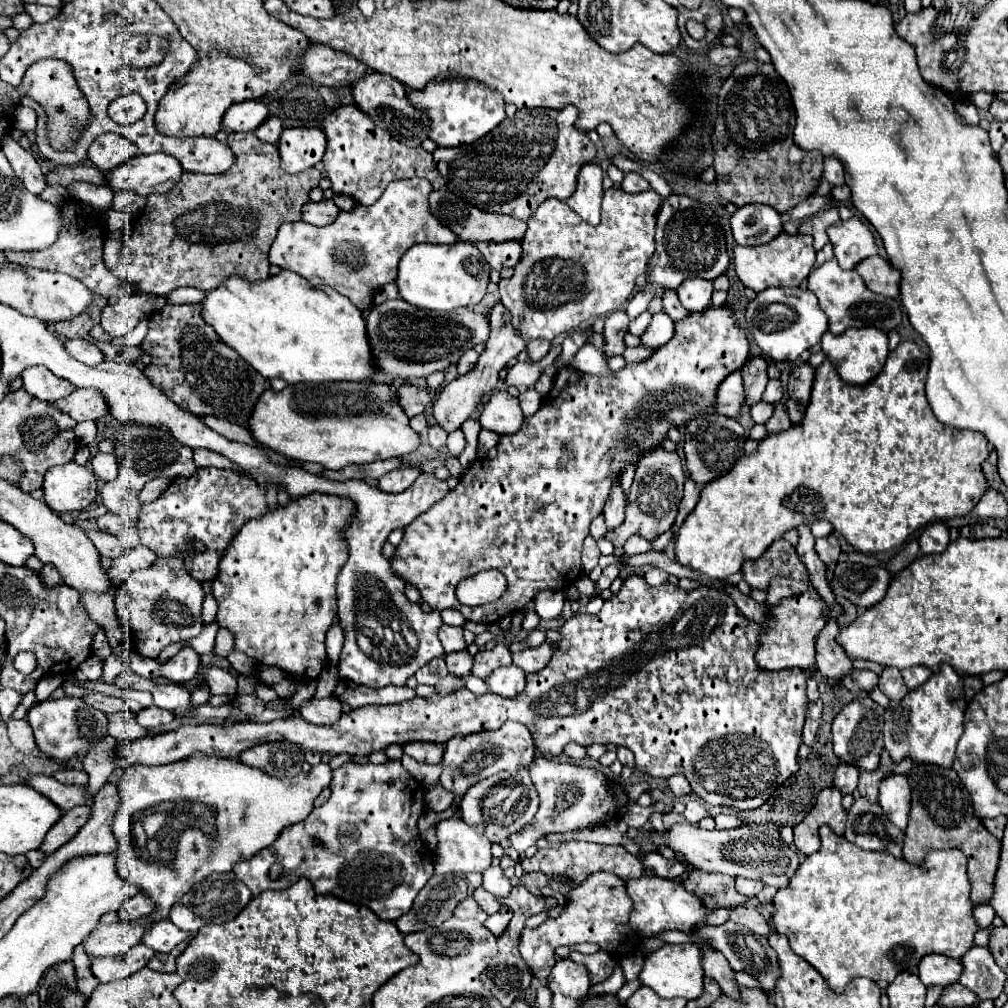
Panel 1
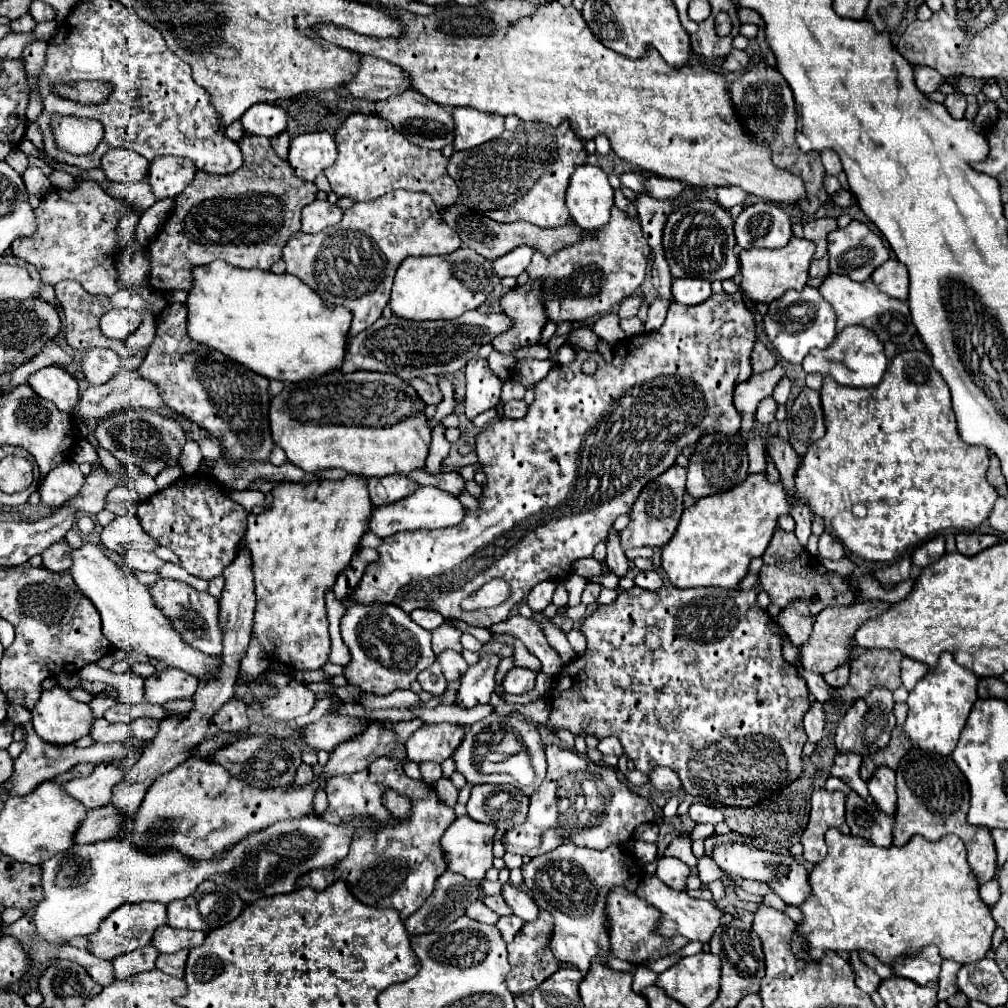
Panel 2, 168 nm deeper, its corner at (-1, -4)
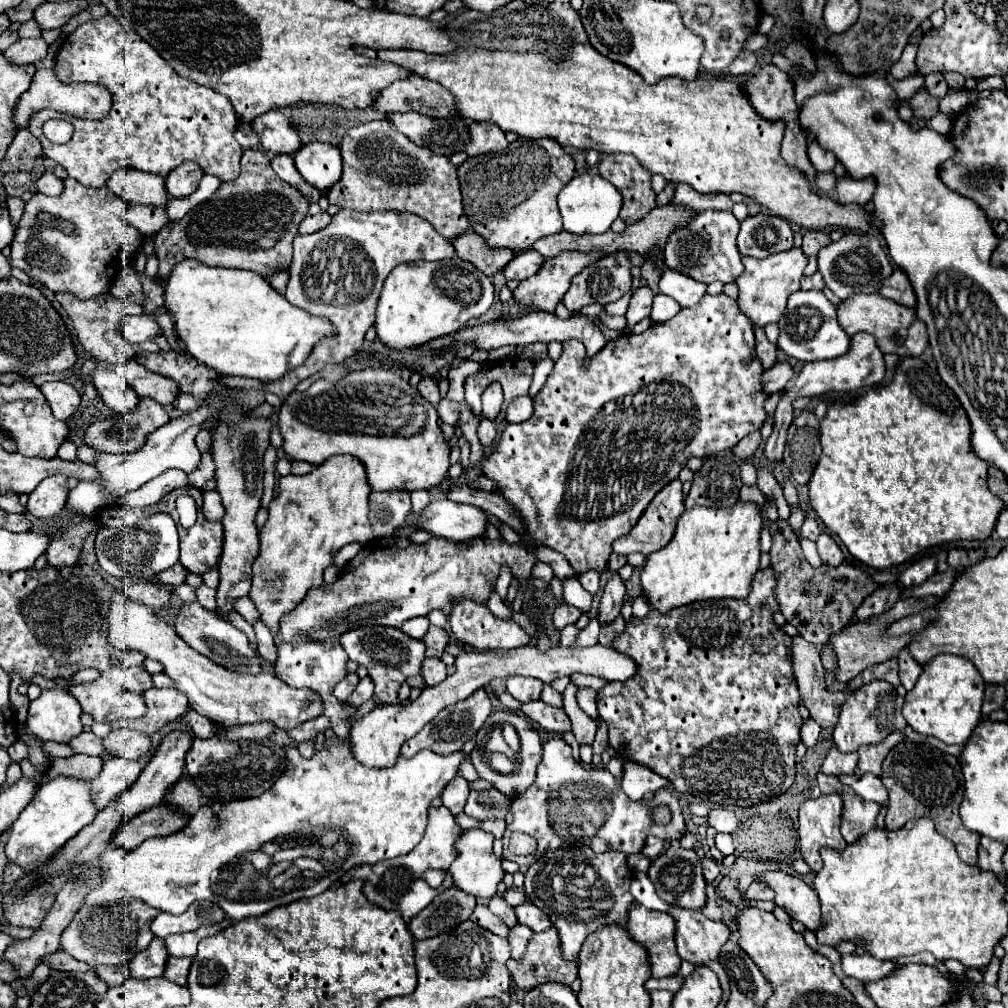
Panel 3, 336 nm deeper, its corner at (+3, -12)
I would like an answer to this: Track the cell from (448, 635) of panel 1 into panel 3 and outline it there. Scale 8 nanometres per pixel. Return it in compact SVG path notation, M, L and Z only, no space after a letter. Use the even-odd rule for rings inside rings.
M430 626L424 636L424 642L426 642L426 658L434 658L444 654L444 648L450 644L450 636L446 630L438 626Z

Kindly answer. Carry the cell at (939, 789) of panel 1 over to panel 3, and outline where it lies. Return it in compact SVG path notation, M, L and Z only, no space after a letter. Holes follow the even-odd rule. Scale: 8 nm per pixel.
M906 736L892 752L886 756L882 764L882 782L888 788L888 814L886 814L886 830L898 830L908 820L916 820L922 816L930 816L936 824L936 830L956 844L958 856L962 862L976 866L978 864L978 844L980 834L974 834L962 826L958 808L962 804L962 768L956 756L942 752L934 746L934 742L926 738L910 738Z

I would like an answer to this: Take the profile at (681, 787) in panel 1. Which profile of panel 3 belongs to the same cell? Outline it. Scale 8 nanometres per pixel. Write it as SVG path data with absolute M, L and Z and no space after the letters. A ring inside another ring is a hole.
M624 762L624 778L622 778L622 790L630 800L640 800L646 792L658 792L662 788L668 788L670 782L656 772L652 772L646 766L638 766L632 762Z

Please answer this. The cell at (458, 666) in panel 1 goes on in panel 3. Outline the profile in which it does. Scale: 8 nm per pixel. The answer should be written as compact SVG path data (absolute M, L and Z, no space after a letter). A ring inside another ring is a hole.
M426 658L424 660L424 666L422 666L422 672L428 672L428 678L424 676L424 680L426 680L426 684L430 684L430 686L434 686L434 684L440 684L442 680L446 680L446 664L442 662L442 658Z

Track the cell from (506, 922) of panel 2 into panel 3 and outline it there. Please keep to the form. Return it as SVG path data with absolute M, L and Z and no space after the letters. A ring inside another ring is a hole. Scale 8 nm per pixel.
M516 924L514 928L510 928L510 932L508 932L508 944L510 944L510 950L512 950L512 958L514 960L520 960L522 958L524 948L526 948L526 944L528 944L528 940L530 940L532 934L534 932L530 928L522 926L522 924Z

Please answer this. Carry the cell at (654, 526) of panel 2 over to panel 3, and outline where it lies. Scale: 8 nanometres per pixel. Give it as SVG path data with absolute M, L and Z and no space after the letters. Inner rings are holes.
M672 480L666 488L662 488L662 492L658 492L658 496L650 502L650 508L646 508L646 512L640 516L638 524L626 534L620 536L614 542L614 552L620 556L628 556L632 552L640 552L644 556L664 548L668 544L668 540L674 536L676 530L676 520L680 518L684 510L684 502L682 502L682 482L680 480Z

